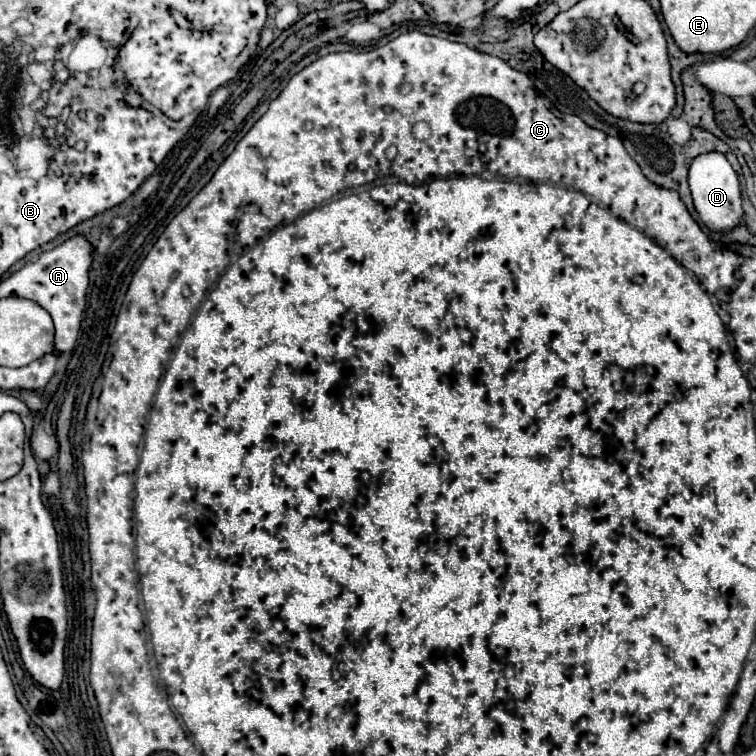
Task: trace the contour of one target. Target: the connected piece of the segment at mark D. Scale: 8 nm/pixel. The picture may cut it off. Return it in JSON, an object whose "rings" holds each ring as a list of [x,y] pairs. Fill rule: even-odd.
{"rings":[[[708,152],[694,158],[688,174],[688,184],[692,190],[694,206],[700,220],[712,232],[730,232],[742,222],[742,198],[740,198],[740,182],[738,174],[732,170],[730,162],[720,152]]]}

